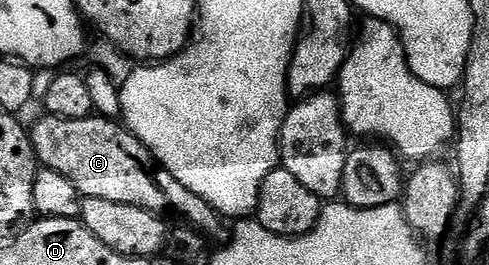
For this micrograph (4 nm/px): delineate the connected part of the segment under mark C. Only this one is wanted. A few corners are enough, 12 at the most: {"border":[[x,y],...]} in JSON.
{"border":[[42,116],[45,169],[83,198],[175,214],[207,239],[222,215],[121,121]]}

